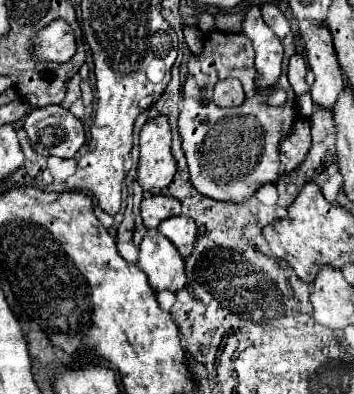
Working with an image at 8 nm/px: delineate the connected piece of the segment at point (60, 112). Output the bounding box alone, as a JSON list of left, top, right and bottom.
[23,104,85,158]

